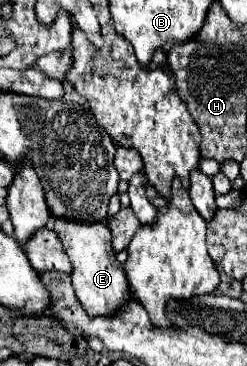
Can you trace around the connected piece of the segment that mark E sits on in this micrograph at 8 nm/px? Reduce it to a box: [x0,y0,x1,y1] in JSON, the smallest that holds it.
[53,220,131,316]

